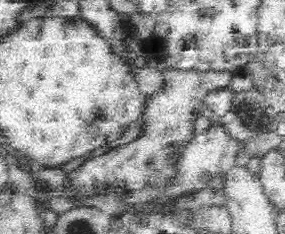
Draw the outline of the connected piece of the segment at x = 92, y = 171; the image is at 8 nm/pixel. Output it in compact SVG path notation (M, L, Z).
M163 70L162 87L145 102L140 121L143 125L141 135L133 142L91 158L65 174L65 178L71 182L69 190L75 190L78 195L91 198L103 193L107 187L119 187L122 190L140 189L147 181L149 185L165 185L164 182L174 175L172 166L168 164L168 156L177 154L187 144L186 138L192 135L194 120L199 117L205 94L229 87L231 78L237 73L227 70Z

